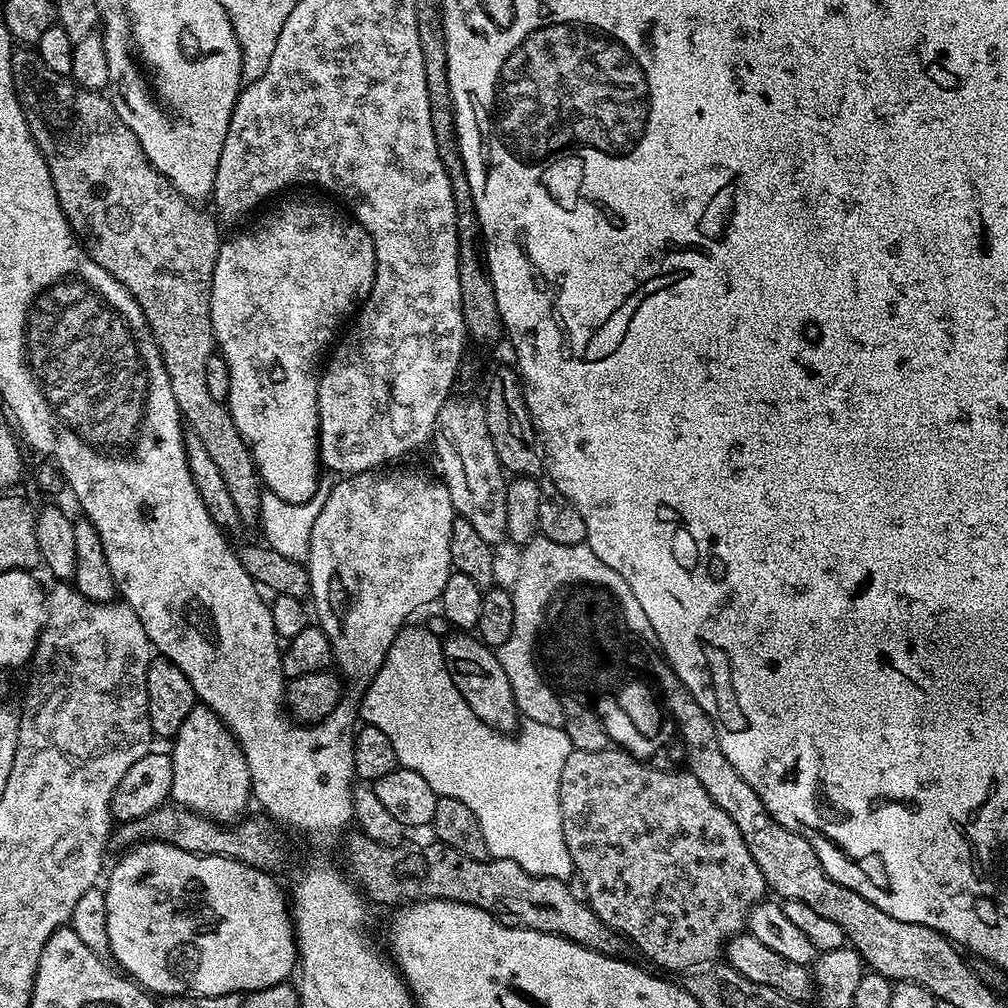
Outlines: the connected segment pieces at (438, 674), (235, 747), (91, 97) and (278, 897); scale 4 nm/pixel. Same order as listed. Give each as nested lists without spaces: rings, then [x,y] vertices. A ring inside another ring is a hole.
[[[405,626],[400,629],[378,670],[378,674],[368,683],[368,687],[363,689],[361,696],[364,697],[359,697],[358,700],[359,719],[364,724],[378,726],[378,730],[382,730],[382,734],[386,734],[386,738],[390,738],[390,742],[394,745],[394,754],[399,767],[409,768],[422,774],[422,778],[426,778],[426,782],[430,782],[430,790],[434,790],[437,797],[458,798],[458,802],[462,802],[465,806],[470,806],[470,810],[474,810],[474,818],[478,818],[478,826],[482,826],[482,838],[486,838],[486,846],[491,859],[518,862],[518,866],[522,866],[522,870],[526,870],[532,876],[549,876],[555,880],[567,881],[568,875],[571,877],[574,869],[570,850],[566,850],[566,838],[562,834],[560,783],[562,782],[562,766],[566,766],[566,758],[570,758],[570,754],[574,750],[570,738],[565,734],[563,728],[542,726],[542,722],[534,722],[533,720],[524,720],[515,735],[497,732],[495,728],[486,726],[486,722],[482,722],[478,718],[478,714],[474,714],[474,710],[470,710],[470,706],[466,706],[466,698],[462,698],[452,677],[452,672],[444,663],[444,646],[441,637],[439,635],[436,637],[428,628],[412,627]]]
[[[197,706],[186,714],[186,722],[171,741],[172,794],[171,803],[189,808],[220,823],[233,823],[248,809],[253,799],[250,770],[232,731],[207,706]]]
[[[20,46],[13,51],[12,81],[26,126],[30,126],[30,134],[38,150],[42,150],[42,158],[46,158],[56,197],[76,233],[76,239],[83,244],[91,260],[122,282],[122,286],[126,286],[138,302],[162,354],[166,374],[170,374],[174,402],[178,402],[187,431],[206,448],[218,466],[241,521],[245,525],[255,525],[260,518],[262,495],[262,481],[256,463],[252,461],[247,442],[242,434],[238,434],[227,407],[216,400],[214,394],[210,394],[210,386],[206,386],[206,362],[210,361],[216,348],[210,322],[210,290],[214,282],[214,262],[222,243],[222,235],[216,229],[217,217],[211,211],[203,212],[199,203],[186,199],[157,168],[152,167],[134,130],[122,122],[116,107],[103,91],[92,92],[67,76],[54,74],[54,70],[42,62],[39,51],[28,46]]]
[[[150,840],[147,842],[141,842],[131,850],[125,851],[128,852],[116,865],[111,868],[107,873],[108,884],[103,885],[104,897],[106,898],[106,934],[110,934],[110,956],[111,959],[116,959],[118,963],[121,964],[119,967],[123,969],[125,973],[131,979],[135,980],[141,988],[147,990],[149,993],[155,994],[160,998],[167,998],[170,996],[221,996],[222,994],[230,994],[231,992],[239,992],[241,994],[247,994],[249,992],[257,992],[263,988],[272,988],[276,984],[283,984],[289,979],[288,975],[293,975],[294,969],[298,964],[298,953],[296,951],[296,937],[294,935],[294,925],[292,922],[292,914],[290,911],[289,901],[286,899],[286,892],[279,888],[276,885],[275,875],[269,874],[265,869],[262,868],[252,868],[249,864],[243,864],[241,860],[229,860],[226,856],[199,856],[193,852],[187,852],[182,850],[178,846],[173,844],[163,844],[160,840]]]

